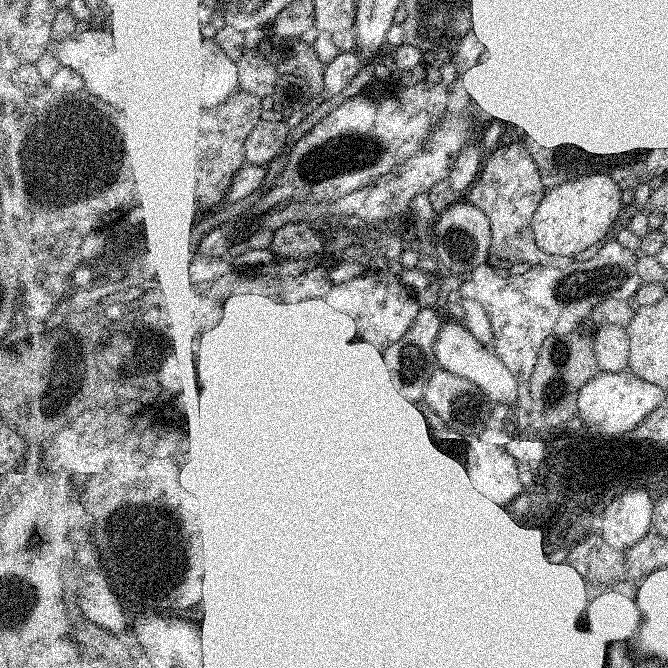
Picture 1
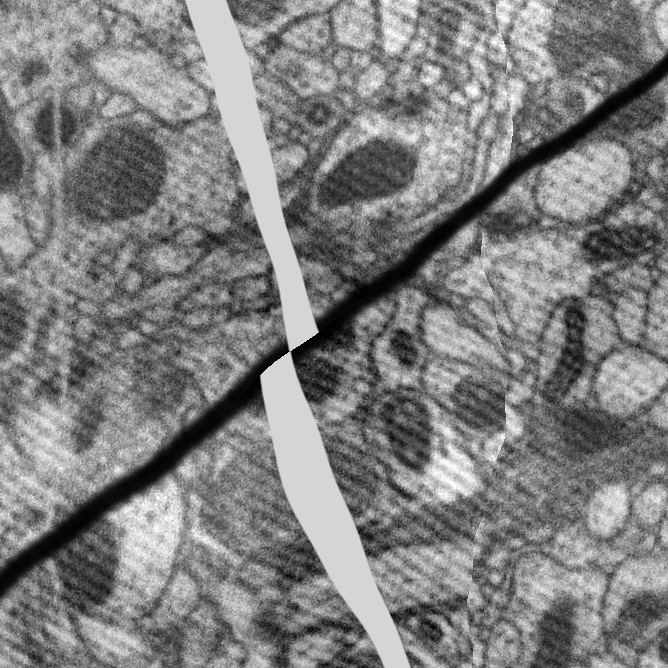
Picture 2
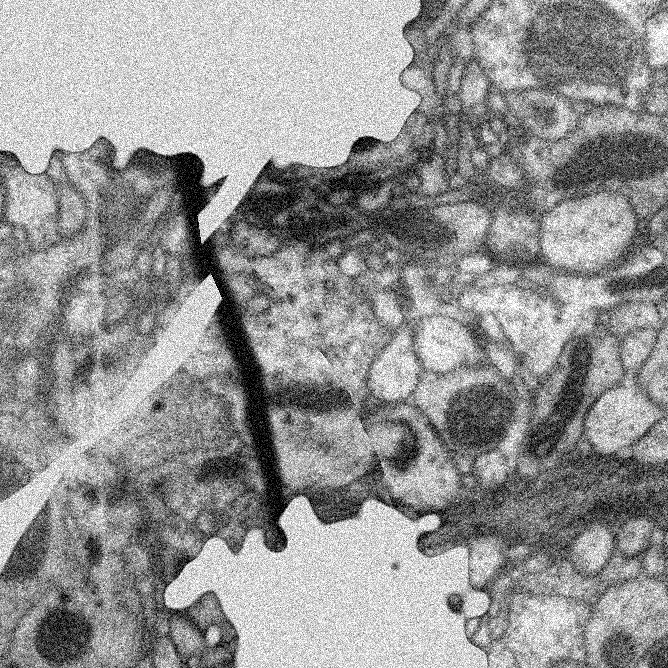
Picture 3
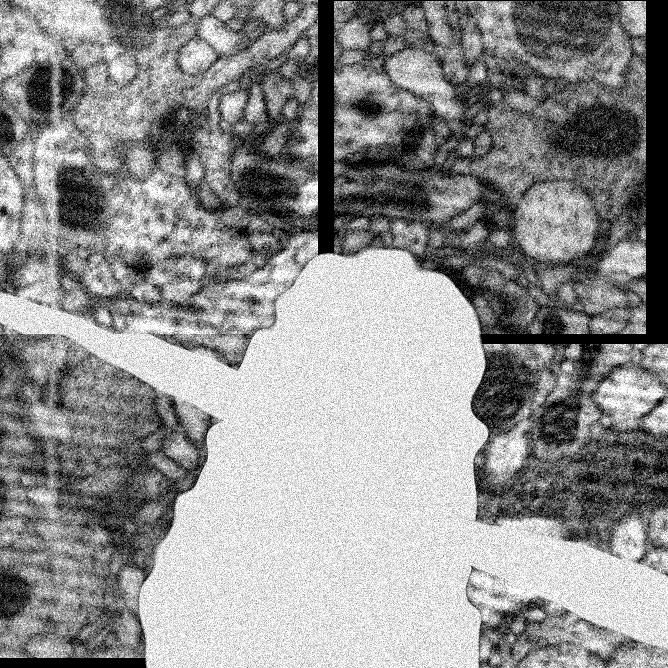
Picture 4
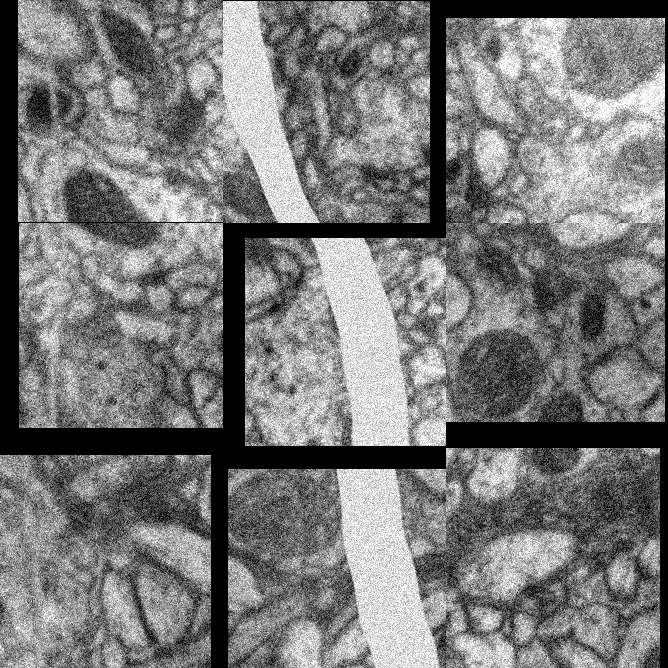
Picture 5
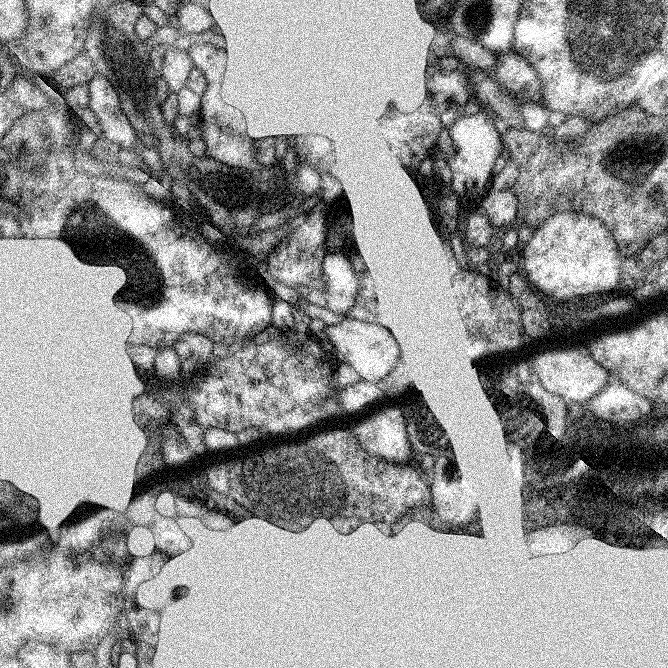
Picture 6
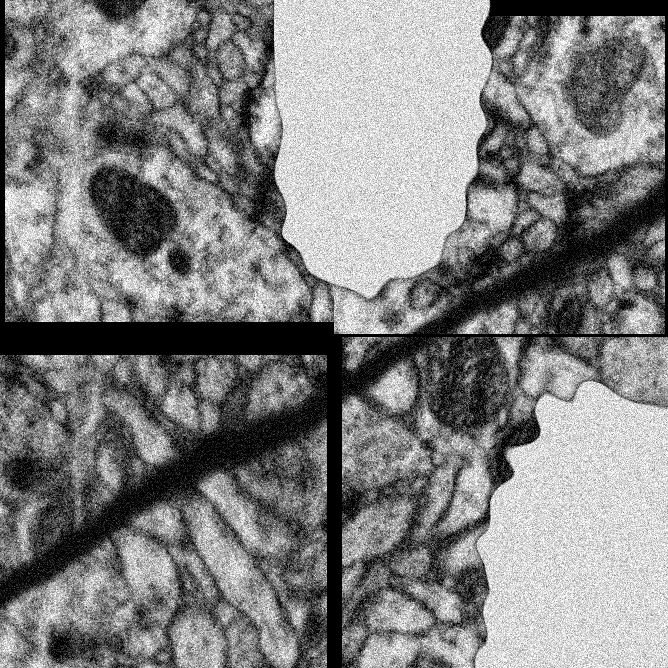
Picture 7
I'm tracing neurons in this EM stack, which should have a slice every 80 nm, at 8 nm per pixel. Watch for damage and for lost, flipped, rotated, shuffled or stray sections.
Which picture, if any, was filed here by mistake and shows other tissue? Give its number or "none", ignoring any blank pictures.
none

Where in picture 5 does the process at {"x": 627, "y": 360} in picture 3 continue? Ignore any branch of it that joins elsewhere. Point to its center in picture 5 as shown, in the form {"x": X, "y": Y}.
{"x": 652, "y": 307}

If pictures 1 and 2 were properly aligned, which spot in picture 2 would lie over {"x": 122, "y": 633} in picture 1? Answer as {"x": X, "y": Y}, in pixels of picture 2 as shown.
{"x": 71, "y": 644}

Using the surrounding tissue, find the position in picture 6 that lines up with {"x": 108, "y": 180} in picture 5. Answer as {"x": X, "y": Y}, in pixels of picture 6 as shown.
{"x": 102, "y": 214}

